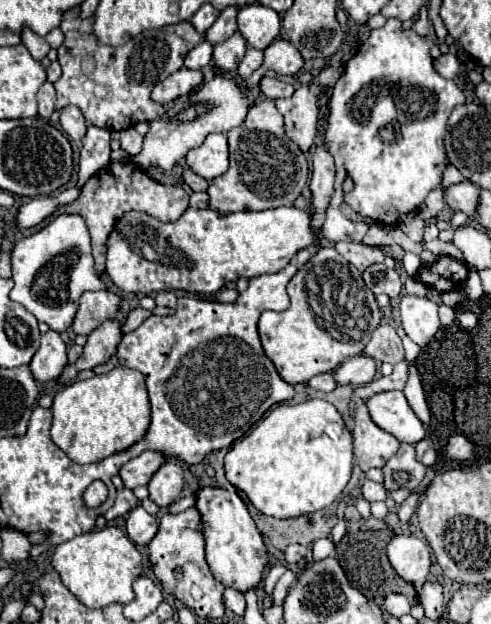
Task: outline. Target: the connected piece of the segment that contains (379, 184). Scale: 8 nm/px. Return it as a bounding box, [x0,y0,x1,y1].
[321,18,465,242]

